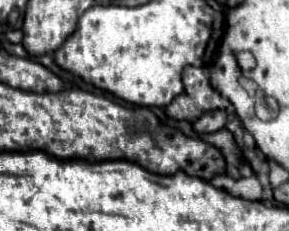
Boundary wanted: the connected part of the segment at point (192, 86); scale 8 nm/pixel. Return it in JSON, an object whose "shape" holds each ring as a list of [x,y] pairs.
{"shape":[[[188,66],[183,69],[183,85],[183,95],[167,107],[167,115],[171,119],[193,121],[207,111],[225,110],[229,105],[229,101],[211,87],[206,67]]]}

